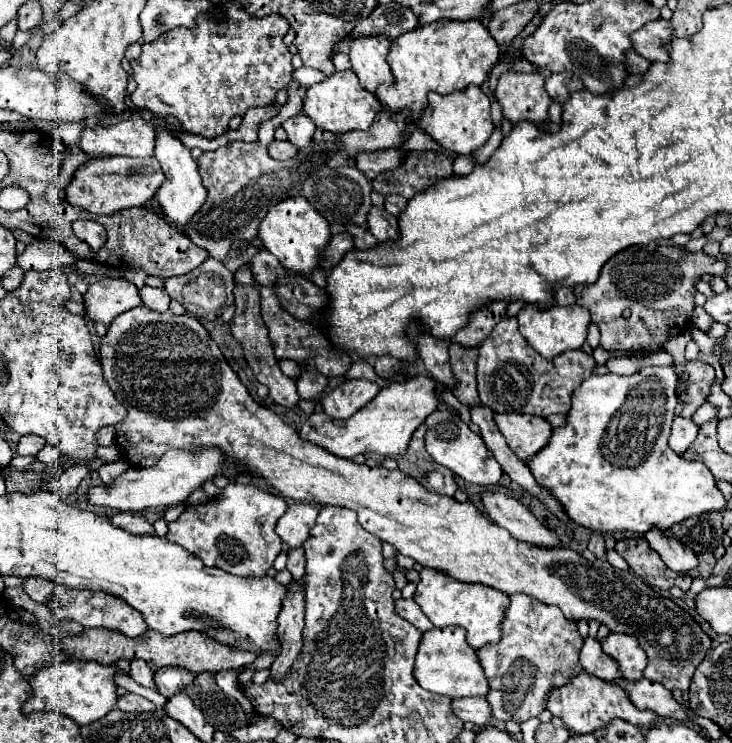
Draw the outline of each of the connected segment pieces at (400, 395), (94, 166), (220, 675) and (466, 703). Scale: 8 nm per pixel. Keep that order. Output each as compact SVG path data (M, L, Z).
M416 375L402 381L392 381L356 415L344 421L336 421L326 413L314 413L300 429L300 437L330 451L336 457L352 459L362 453L376 453L382 457L394 457L406 451L416 427L440 405L438 383L432 377Z
M104 157L104 159L90 159L80 165L70 183L64 187L66 201L78 209L84 209L94 215L112 215L124 209L140 207L148 199L156 195L156 189L164 181L164 173L160 169L144 173L136 173L136 167L146 167L148 161L140 161L134 157Z
M226 669L216 671L216 673L214 673L214 679L216 679L218 687L220 687L224 693L236 697L236 699L242 703L242 707L246 709L246 713L254 713L252 705L248 705L248 699L244 699L244 697L240 695L240 691L238 691L238 685L236 685L236 671L226 671Z
M468 697L468 699L454 699L452 701L452 713L462 719L462 721L470 721L476 727L482 727L490 721L492 713L490 713L490 705L488 701L484 701L484 697Z

